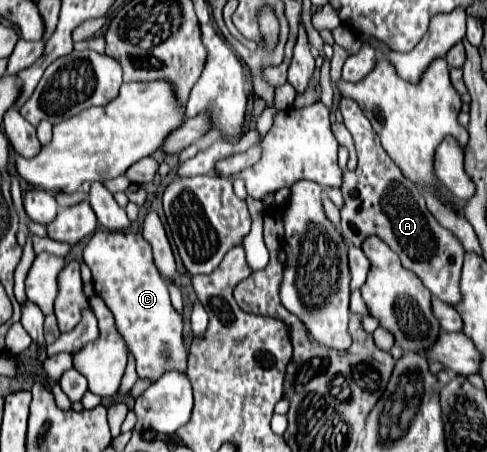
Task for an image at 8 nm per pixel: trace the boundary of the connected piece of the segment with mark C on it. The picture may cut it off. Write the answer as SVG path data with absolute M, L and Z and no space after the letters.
M96 230L84 248L84 262L92 270L96 294L114 314L116 328L136 358L138 376L156 380L166 370L186 370L188 354L182 338L184 324L170 304L168 286L162 280L162 274L152 260L152 248L142 234Z

